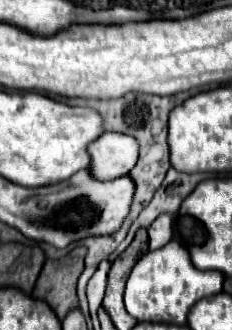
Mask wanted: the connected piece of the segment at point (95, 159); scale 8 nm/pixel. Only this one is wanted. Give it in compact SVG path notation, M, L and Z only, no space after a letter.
M105 132L91 146L91 174L99 180L125 176L139 160L139 144L133 136Z

